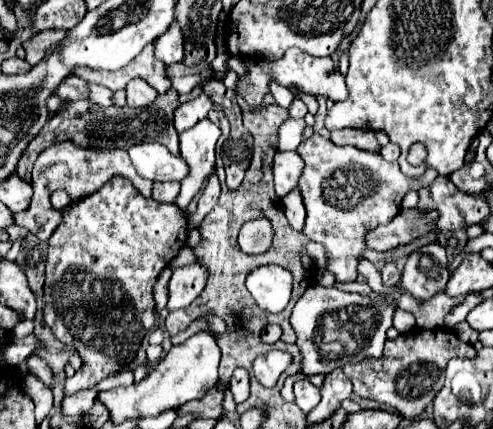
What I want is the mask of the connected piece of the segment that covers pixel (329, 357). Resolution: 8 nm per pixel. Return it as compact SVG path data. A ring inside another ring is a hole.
M321 284L309 286L291 312L291 326L297 334L297 346L303 354L303 374L329 374L331 370L343 368L345 364L355 364L365 358L381 358L383 344L387 340L385 332L391 328L395 308L397 302L389 294L379 302L371 302L371 298L357 292L341 292L333 286L325 288ZM357 306L365 306L365 310L375 310L375 324L371 320L353 322L349 310L359 310Z

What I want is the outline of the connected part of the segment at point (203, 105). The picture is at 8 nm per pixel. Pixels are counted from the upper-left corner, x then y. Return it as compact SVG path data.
M201 94L199 98L181 104L175 110L175 130L183 132L183 130L195 126L199 120L207 118L211 108L213 108L213 100L207 94Z

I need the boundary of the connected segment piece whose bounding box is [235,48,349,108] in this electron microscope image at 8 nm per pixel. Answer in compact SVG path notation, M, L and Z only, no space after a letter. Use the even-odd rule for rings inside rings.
M291 48L279 60L261 60L261 62L247 60L245 68L247 68L247 74L243 78L237 78L235 92L239 96L243 96L243 100L251 108L263 106L263 98L269 94L269 82L271 80L275 80L279 86L285 86L285 88L293 86L297 92L303 92L303 94L313 94L313 96L323 94L323 96L331 98L333 102L345 100L349 96L349 90L345 86L345 78L343 78L343 74L339 74L333 68L333 60L329 56L327 58L317 58L317 56L305 54L297 48Z

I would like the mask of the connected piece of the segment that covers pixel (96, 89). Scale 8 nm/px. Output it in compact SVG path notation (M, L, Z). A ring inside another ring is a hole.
M88 83L88 86L89 86L88 100L90 102L93 102L105 107L114 105L113 101L111 100L111 96L113 95L113 92L111 90L94 83Z

